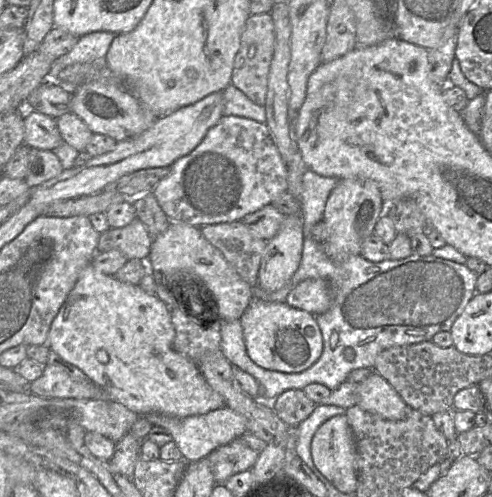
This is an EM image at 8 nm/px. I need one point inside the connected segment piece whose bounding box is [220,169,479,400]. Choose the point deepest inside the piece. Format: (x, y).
(375, 305)

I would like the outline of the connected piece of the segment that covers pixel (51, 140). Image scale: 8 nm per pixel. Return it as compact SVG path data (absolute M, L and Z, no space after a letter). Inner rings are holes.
M26 108L24 127L23 144L29 147L53 151L63 142L56 119L35 110Z

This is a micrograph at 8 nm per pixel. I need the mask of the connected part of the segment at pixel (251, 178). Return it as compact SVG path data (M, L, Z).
M223 114L221 119L208 130L203 140L189 154L178 158L171 165L169 174L157 183L152 190L152 193L166 216L172 222L185 223L195 227L203 227L218 223L241 221L241 219L246 215L251 214L266 205L270 205L279 195L287 192L287 187L287 167L277 149L274 137L268 126L265 123L259 123L249 118Z

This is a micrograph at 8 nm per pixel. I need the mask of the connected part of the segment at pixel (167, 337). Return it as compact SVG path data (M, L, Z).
M90 263L81 270L74 288L52 321L47 346L66 362L78 367L103 390L106 398L123 404L140 416L157 412L187 417L225 406L223 397L207 383L198 367L174 349L174 339L170 309L156 294L103 274Z

